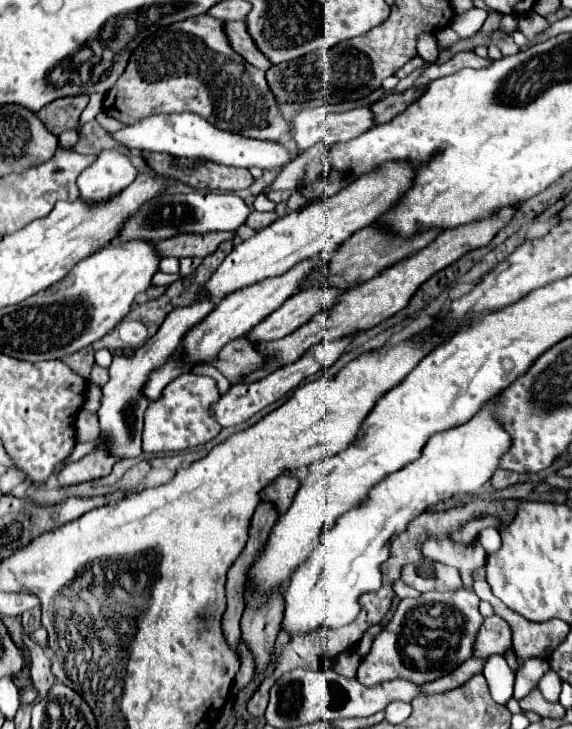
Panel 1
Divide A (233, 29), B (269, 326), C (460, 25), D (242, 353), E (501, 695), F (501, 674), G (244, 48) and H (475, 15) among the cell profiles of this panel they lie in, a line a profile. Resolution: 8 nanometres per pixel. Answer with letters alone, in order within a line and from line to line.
A G
B
C H
D
E F

